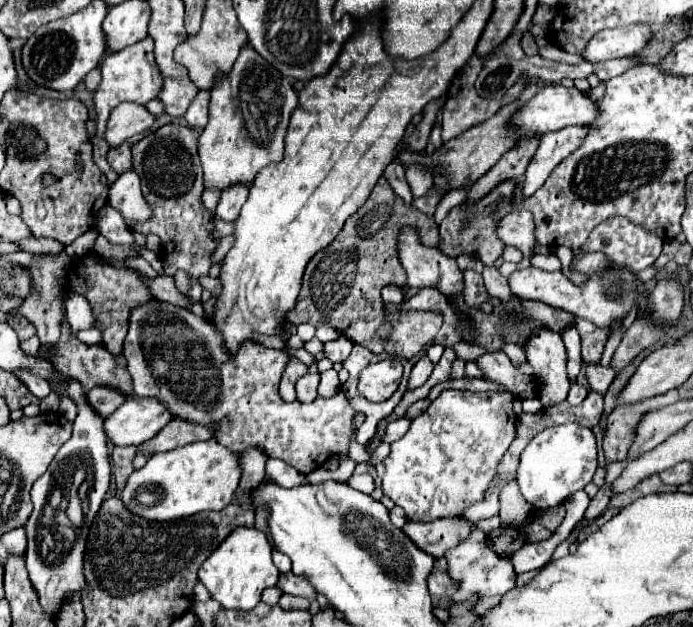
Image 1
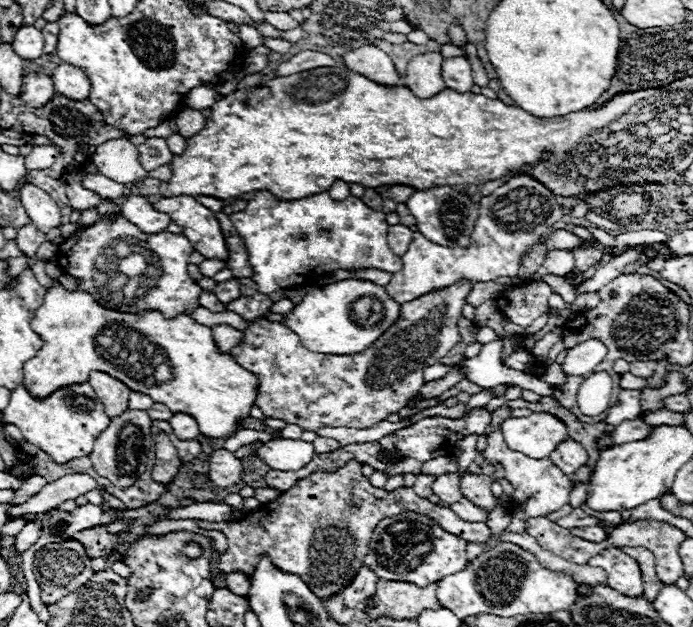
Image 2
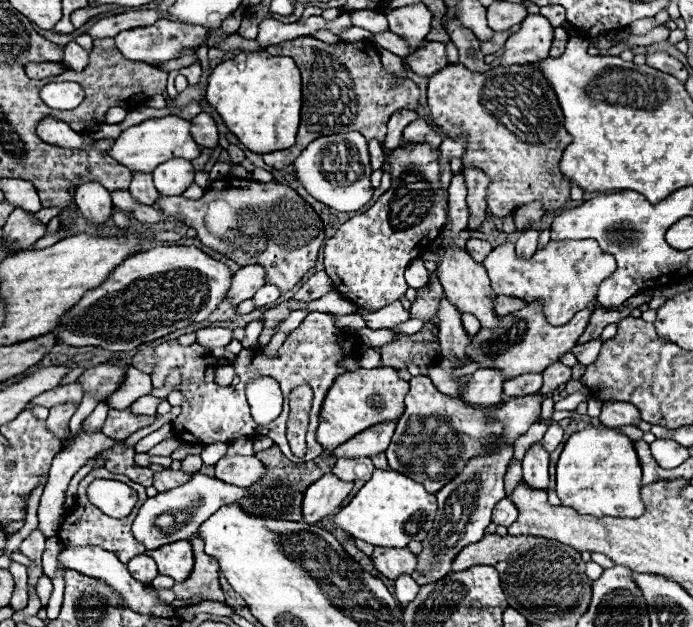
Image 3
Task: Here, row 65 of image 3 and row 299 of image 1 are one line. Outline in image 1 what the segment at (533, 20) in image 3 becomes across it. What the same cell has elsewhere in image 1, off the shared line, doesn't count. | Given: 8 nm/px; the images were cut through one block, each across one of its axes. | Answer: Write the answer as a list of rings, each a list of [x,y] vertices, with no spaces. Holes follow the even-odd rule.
[[[484,266],[484,284],[486,284],[486,290],[490,296],[494,298],[500,298],[500,300],[510,300],[512,298],[512,292],[508,288],[508,282],[504,276],[500,276],[500,272],[494,268],[494,266]]]

